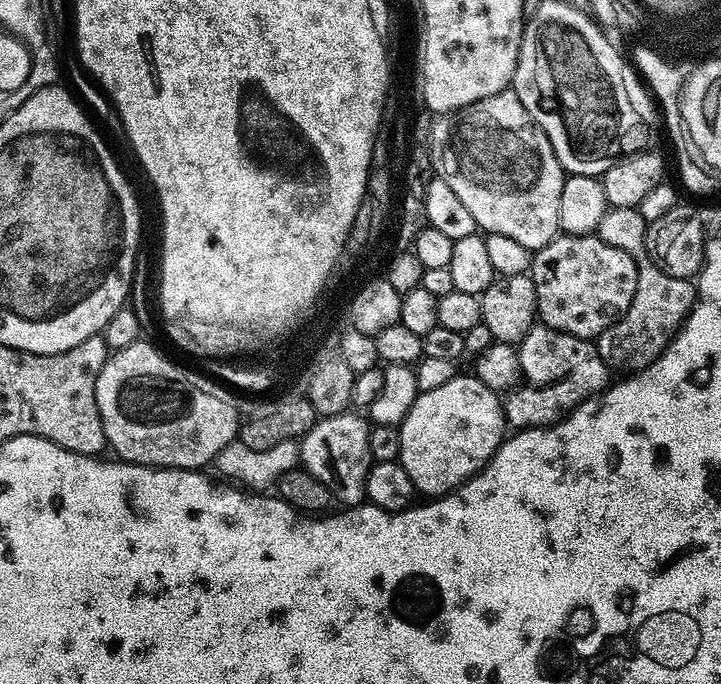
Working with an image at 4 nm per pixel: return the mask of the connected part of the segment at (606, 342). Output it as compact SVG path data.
M620 236L607 237L608 244L610 246L617 247L618 250L624 251L630 256L636 267L636 289L634 290L634 298L630 302L628 307L630 314L624 314L626 322L620 321L620 328L616 330L610 330L607 328L600 337L602 337L602 346L595 346L596 348L602 348L601 359L605 358L622 358L622 356L628 356L628 358L638 358L642 362L642 367L651 368L653 364L650 363L650 356L656 352L656 350L666 350L662 347L662 342L667 342L668 345L673 343L674 337L677 335L674 330L674 324L683 325L684 321L688 319L690 313L693 311L694 305L698 300L698 292L694 287L692 280L683 280L682 278L674 278L670 274L666 274L661 268L654 263L651 256L648 254L648 247L643 238L637 239L636 244L627 244Z

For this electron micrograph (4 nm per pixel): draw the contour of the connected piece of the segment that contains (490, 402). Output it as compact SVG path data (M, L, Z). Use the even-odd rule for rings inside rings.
M457 374L436 390L421 392L399 425L398 463L412 478L413 489L440 498L472 479L506 440L505 405L475 374Z

